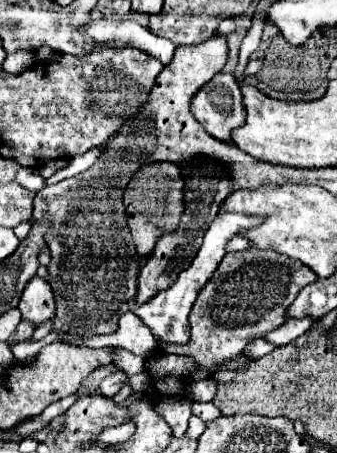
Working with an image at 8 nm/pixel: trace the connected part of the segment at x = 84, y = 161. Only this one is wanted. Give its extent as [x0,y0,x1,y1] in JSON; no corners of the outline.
[46,143,107,185]

